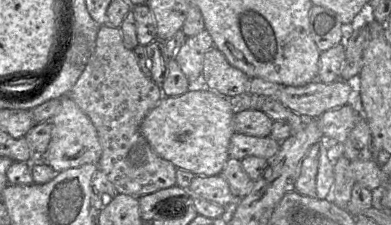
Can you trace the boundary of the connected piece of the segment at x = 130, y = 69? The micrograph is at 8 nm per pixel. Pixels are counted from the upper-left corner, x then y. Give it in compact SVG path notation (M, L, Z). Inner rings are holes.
M109 24L99 27L94 49L83 72L67 96L94 124L102 148L101 157L97 163L98 169L105 173L118 194L139 198L176 185L177 168L170 161L160 157L140 131L143 119L163 97L161 87L142 72L133 50L124 46L120 28Z

